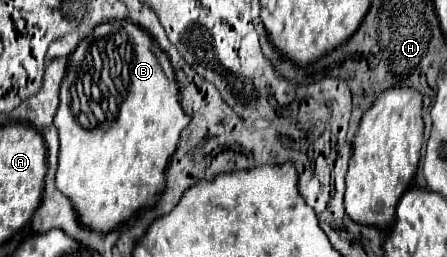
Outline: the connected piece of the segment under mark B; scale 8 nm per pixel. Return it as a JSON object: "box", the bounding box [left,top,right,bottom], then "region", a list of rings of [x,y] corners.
{"box":[54,19,190,233],"region":[[[128,19],[106,21],[98,27],[94,27],[94,31],[90,35],[86,35],[78,43],[76,51],[68,57],[66,75],[64,75],[64,81],[60,87],[60,105],[58,105],[56,119],[54,119],[54,125],[58,129],[58,137],[60,137],[60,161],[58,161],[58,171],[56,171],[56,187],[58,187],[58,191],[62,191],[62,195],[66,195],[72,201],[72,205],[80,217],[80,223],[84,227],[90,227],[92,231],[106,233],[106,231],[116,229],[120,223],[128,221],[128,217],[134,215],[140,207],[154,205],[156,195],[164,189],[162,187],[164,185],[164,169],[166,169],[170,157],[174,155],[180,135],[188,127],[188,123],[190,123],[190,117],[182,111],[182,107],[178,103],[178,83],[176,83],[174,69],[170,65],[170,59],[164,51],[160,51],[158,43],[152,39],[152,35]]]}

